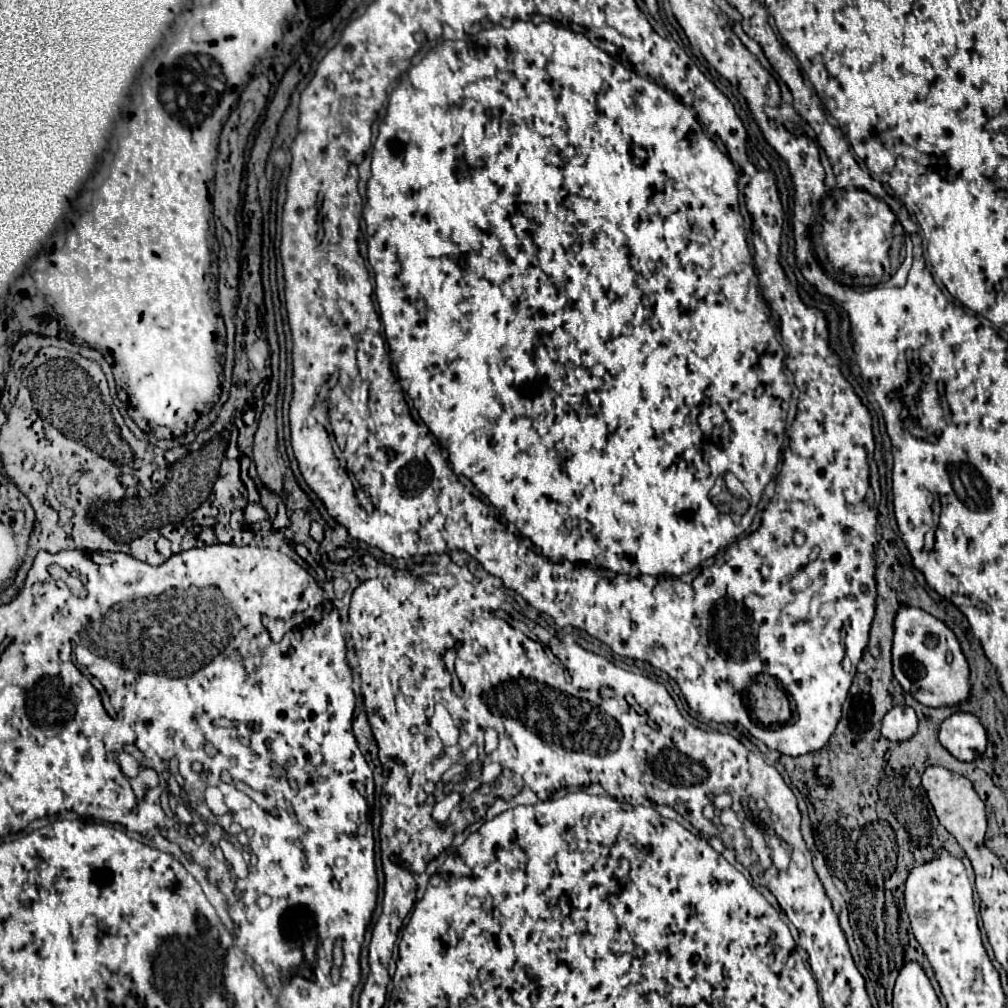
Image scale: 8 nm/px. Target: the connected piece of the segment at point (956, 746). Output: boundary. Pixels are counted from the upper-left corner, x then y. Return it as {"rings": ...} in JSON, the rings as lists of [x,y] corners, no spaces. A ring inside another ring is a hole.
{"rings":[[[971,713],[947,717],[939,731],[941,745],[959,761],[973,761],[987,747],[987,733]]]}

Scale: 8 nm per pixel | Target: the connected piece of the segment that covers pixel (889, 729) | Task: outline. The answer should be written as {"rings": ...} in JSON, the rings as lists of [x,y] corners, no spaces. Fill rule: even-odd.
{"rings":[[[901,705],[887,711],[881,723],[881,735],[889,741],[907,741],[917,733],[919,719],[913,707]]]}

